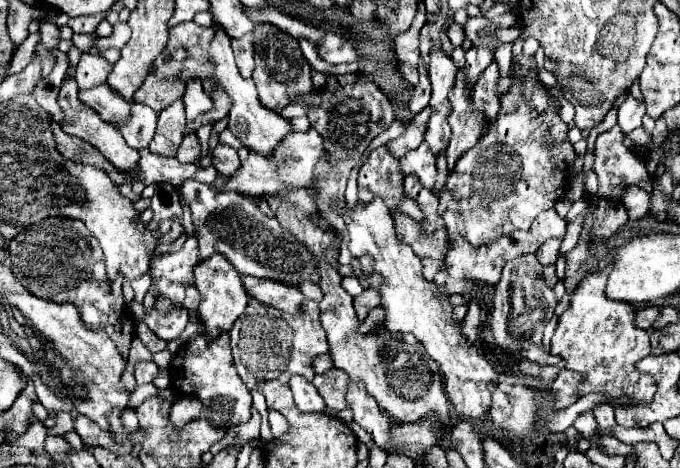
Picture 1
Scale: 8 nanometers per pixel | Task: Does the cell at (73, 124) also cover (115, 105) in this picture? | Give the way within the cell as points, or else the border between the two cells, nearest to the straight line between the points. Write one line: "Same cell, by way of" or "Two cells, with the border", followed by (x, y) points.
Two cells, with the border (80, 100), (84, 102), (84, 105), (96, 110), (96, 113), (99, 113), (103, 120), (110, 122), (116, 127)

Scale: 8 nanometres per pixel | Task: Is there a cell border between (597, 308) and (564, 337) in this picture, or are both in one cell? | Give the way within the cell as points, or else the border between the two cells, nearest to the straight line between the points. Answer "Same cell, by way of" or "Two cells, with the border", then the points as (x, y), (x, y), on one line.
Same cell, by way of (587, 331)

